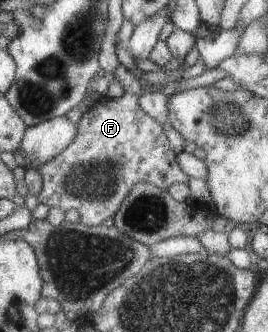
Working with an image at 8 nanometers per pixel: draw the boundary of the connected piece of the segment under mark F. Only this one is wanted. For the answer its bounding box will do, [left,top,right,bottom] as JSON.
[36,64,190,227]

